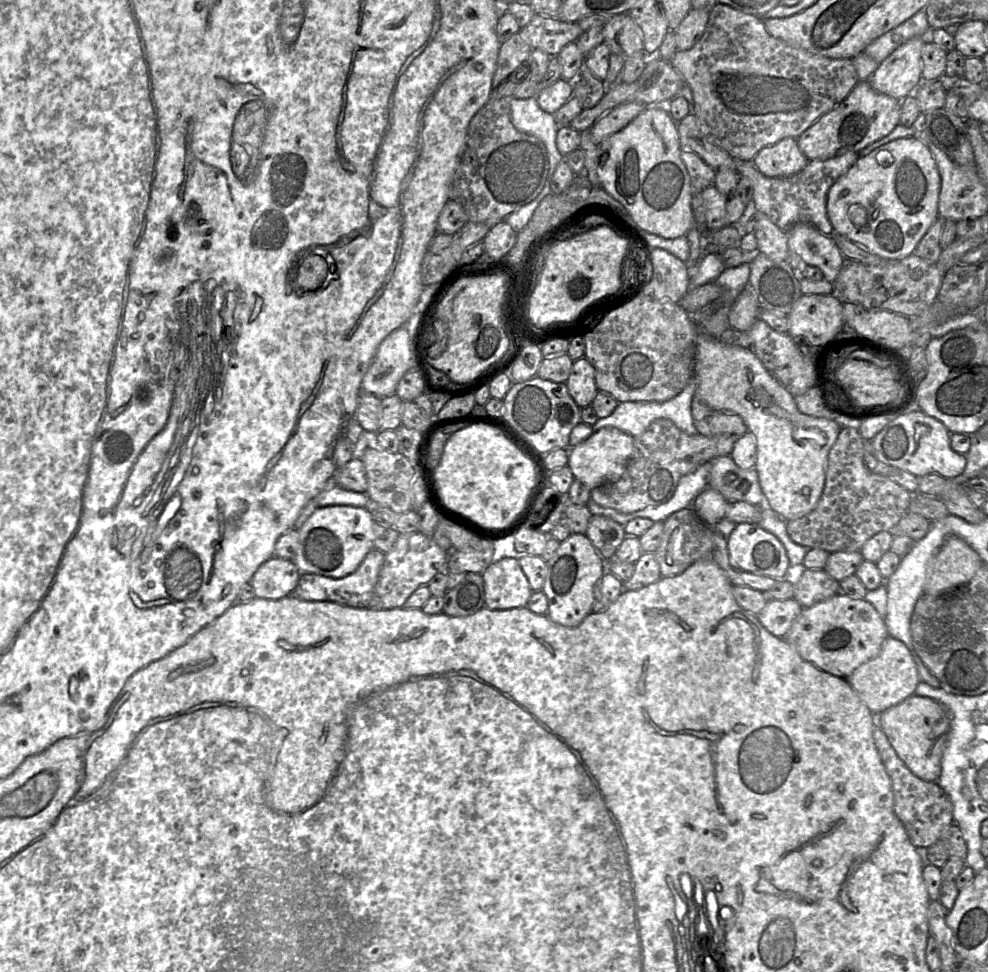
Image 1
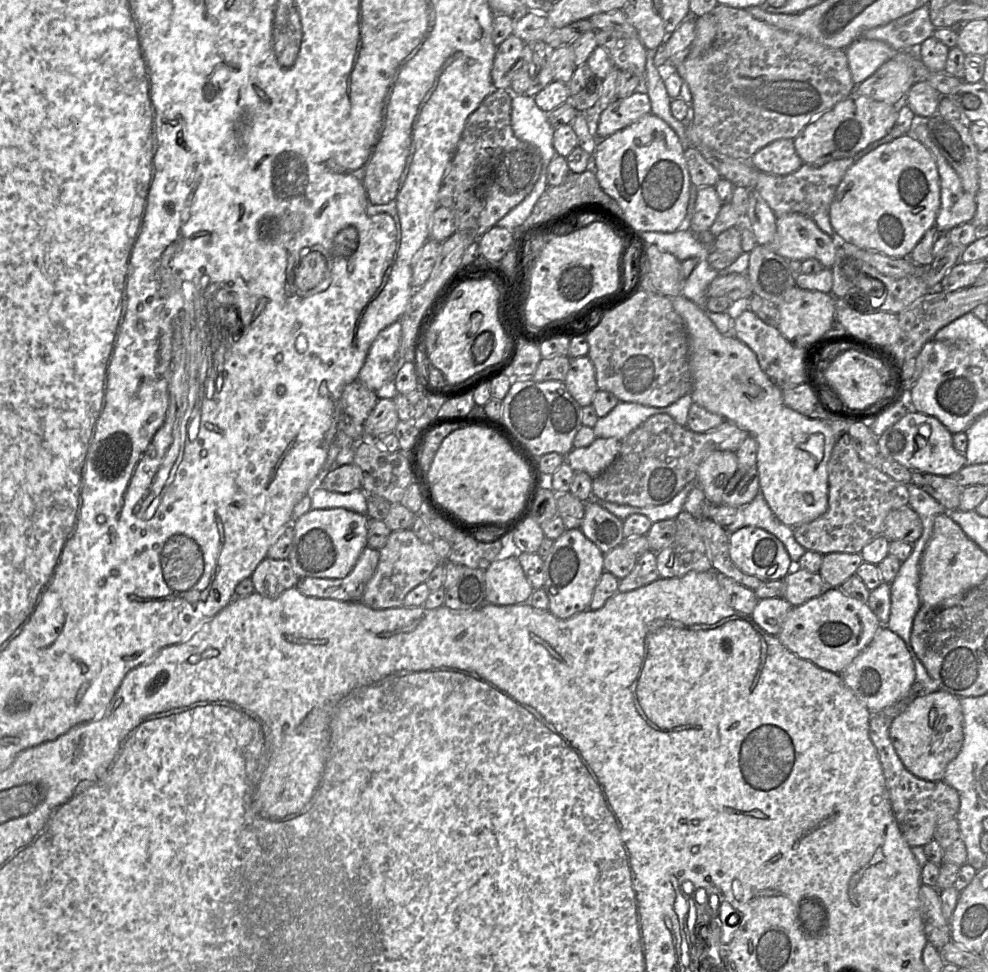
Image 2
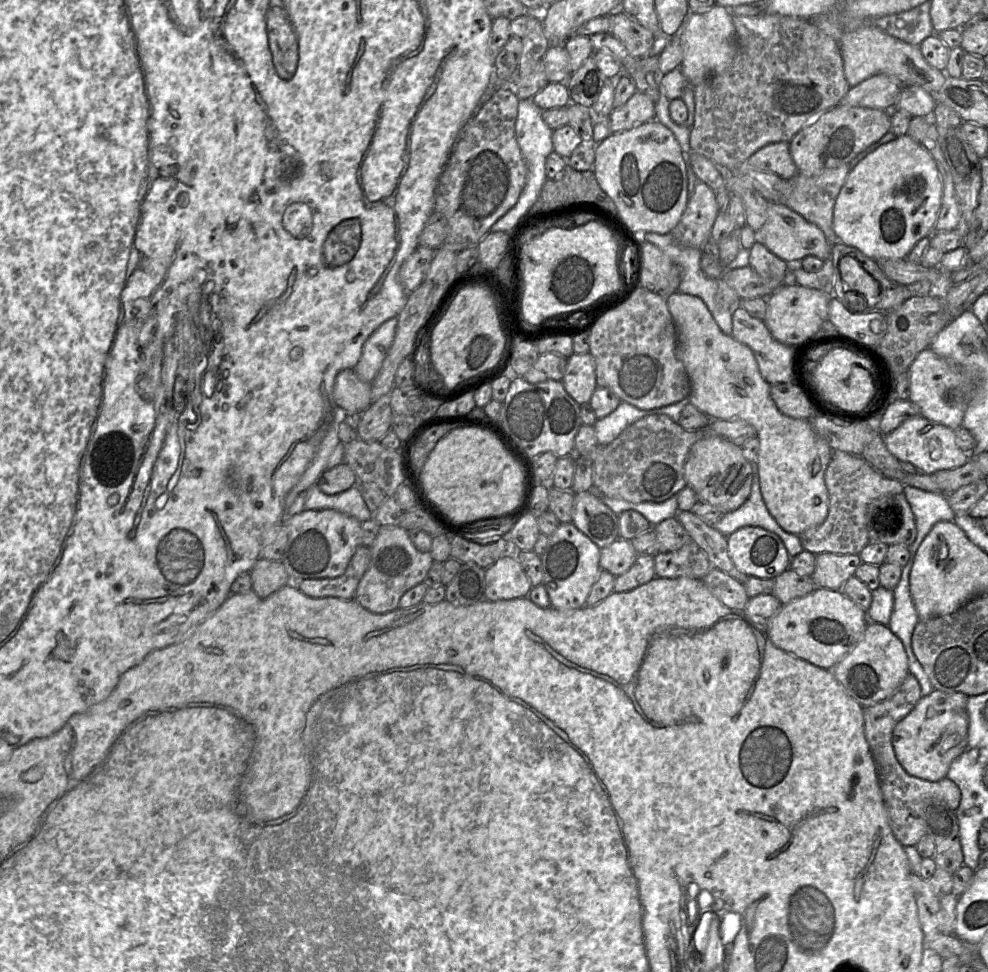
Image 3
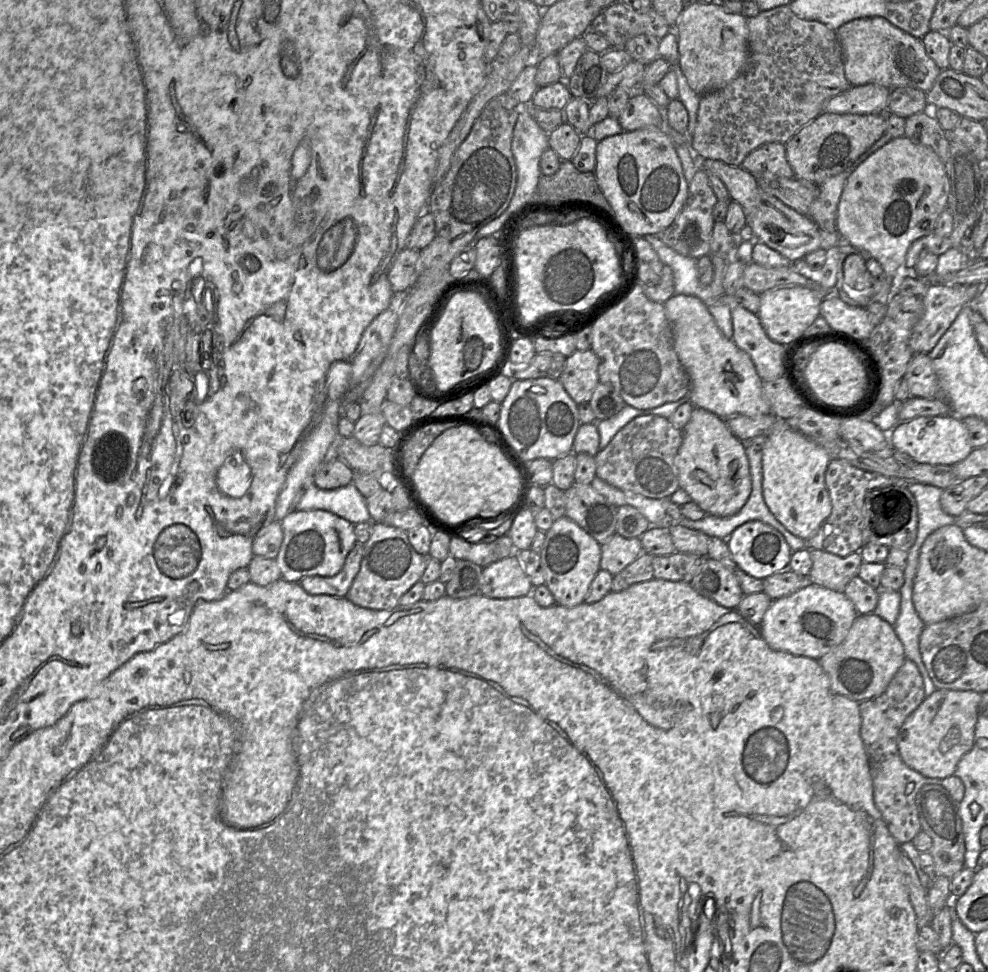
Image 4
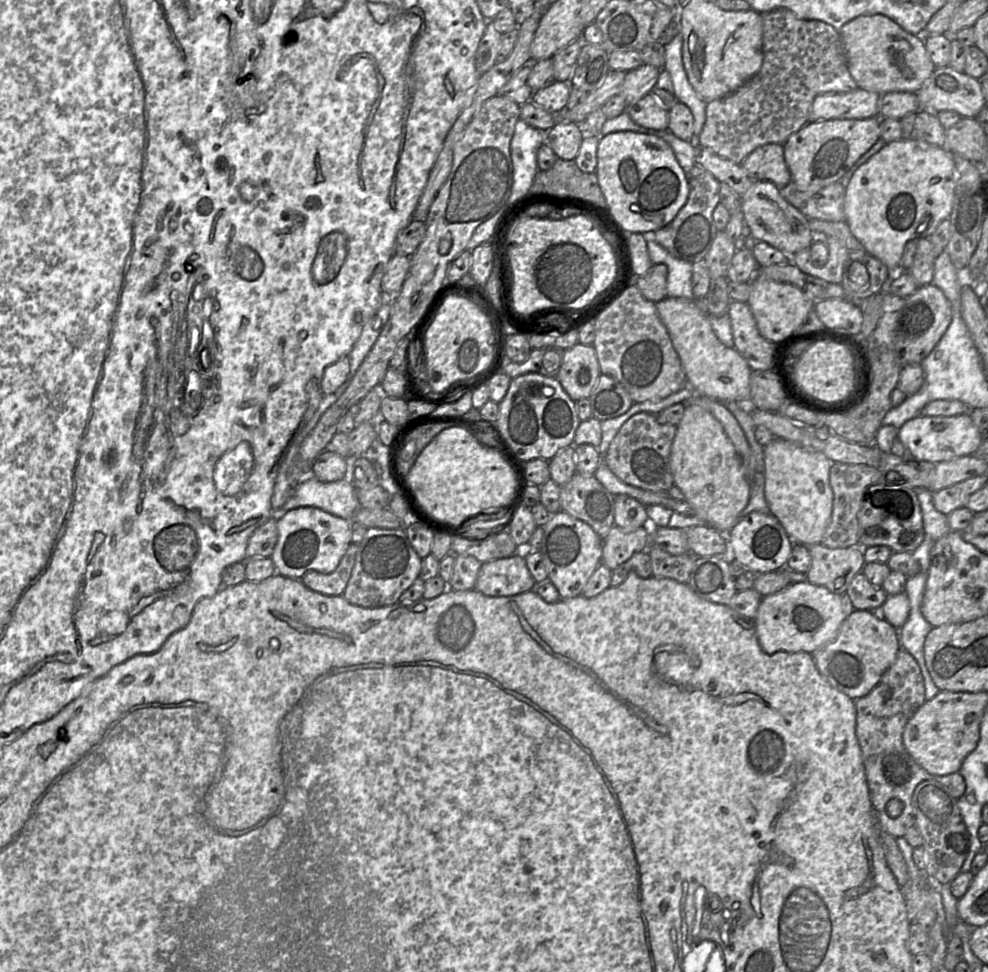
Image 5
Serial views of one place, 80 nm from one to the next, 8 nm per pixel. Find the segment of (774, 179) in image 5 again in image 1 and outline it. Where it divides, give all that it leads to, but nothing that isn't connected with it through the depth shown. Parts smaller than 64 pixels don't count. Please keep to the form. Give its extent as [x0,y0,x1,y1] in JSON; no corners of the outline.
[752,138,809,178]

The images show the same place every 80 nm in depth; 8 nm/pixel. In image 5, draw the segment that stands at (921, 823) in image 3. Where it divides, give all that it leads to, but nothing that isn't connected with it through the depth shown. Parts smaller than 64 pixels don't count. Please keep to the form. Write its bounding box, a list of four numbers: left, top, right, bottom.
[854,648,966,838]

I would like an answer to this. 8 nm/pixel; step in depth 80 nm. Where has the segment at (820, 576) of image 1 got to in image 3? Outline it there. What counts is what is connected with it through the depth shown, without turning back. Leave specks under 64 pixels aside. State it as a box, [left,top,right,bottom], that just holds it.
[773,569,817,604]

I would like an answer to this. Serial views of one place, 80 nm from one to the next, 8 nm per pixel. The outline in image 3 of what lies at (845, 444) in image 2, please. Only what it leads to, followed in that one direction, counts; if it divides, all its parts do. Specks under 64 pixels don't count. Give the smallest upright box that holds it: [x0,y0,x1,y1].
[798,450,905,555]

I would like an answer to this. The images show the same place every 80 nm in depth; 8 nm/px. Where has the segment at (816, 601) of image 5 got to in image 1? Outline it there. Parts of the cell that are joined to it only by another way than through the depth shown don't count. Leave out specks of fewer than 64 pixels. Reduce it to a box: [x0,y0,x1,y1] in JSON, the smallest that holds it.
[784,591,888,679]

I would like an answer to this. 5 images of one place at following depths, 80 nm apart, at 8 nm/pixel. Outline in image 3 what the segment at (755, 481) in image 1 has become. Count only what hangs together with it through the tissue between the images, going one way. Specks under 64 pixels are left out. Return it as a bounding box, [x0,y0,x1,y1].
[684,435,754,514]

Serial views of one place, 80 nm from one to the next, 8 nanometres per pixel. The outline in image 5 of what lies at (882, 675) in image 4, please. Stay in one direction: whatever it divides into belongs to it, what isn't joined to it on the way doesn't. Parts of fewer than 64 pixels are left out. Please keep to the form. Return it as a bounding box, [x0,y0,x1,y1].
[812,610,902,700]

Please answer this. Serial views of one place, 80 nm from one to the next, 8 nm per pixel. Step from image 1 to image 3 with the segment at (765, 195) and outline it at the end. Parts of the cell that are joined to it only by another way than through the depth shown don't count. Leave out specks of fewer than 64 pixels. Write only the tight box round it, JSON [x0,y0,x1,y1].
[785,163,849,244]

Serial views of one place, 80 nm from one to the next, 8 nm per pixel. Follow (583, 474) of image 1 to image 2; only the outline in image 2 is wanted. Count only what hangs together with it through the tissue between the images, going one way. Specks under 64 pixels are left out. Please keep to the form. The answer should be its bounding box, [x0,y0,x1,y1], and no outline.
[565,438,621,478]

